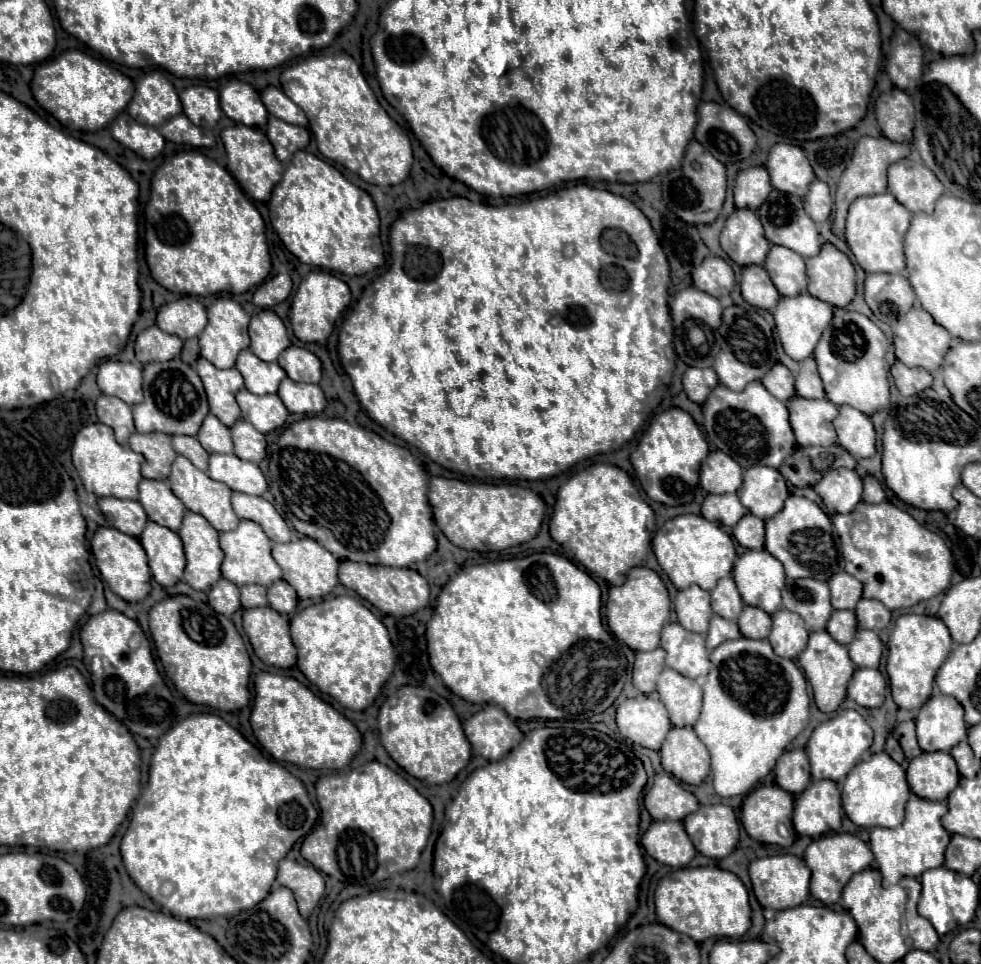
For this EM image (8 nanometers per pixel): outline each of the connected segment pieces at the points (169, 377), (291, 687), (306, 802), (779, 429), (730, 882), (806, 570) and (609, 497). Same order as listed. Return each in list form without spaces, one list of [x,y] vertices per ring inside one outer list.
[[[179,356],[169,362],[157,362],[157,364],[143,366],[143,394],[145,394],[145,400],[133,406],[135,428],[141,434],[163,432],[171,436],[175,434],[195,436],[201,428],[203,418],[209,414],[201,378]]]
[[[259,672],[253,680],[253,686],[255,700],[251,728],[259,744],[275,760],[311,770],[341,770],[357,754],[361,734],[357,732],[355,724],[295,678]]]
[[[193,714],[185,720],[181,720],[179,724],[175,724],[171,730],[167,730],[159,738],[159,746],[155,748],[155,752],[151,756],[147,788],[143,790],[137,804],[133,806],[133,816],[131,816],[129,828],[123,836],[123,840],[121,840],[121,856],[123,856],[123,864],[125,864],[131,880],[135,882],[135,886],[141,888],[157,906],[165,908],[175,918],[181,918],[181,920],[195,920],[195,918],[211,920],[211,918],[217,918],[217,916],[235,916],[241,910],[253,908],[255,904],[259,904],[259,900],[263,900],[269,894],[271,884],[277,876],[277,862],[287,856],[287,852],[291,850],[291,846],[297,840],[309,833],[309,830],[317,822],[317,816],[319,814],[317,814],[315,806],[311,804],[309,794],[307,794],[307,790],[305,790],[305,786],[301,784],[299,778],[289,774],[275,760],[267,758],[259,748],[255,748],[251,742],[247,742],[223,718],[219,718],[215,714]]]
[[[761,382],[747,384],[747,388],[743,392],[731,392],[729,388],[719,384],[711,392],[709,400],[703,404],[703,416],[705,416],[703,428],[705,428],[709,442],[713,442],[717,450],[727,452],[727,456],[731,456],[743,468],[751,468],[755,464],[779,468],[781,462],[795,450],[795,436],[789,426],[789,412],[785,408],[785,404],[781,400],[777,400],[773,394],[769,394]]]
[[[717,866],[681,868],[663,876],[655,890],[655,912],[661,924],[691,936],[695,942],[703,942],[707,938],[739,940],[751,926],[747,888],[733,872]]]
[[[791,494],[783,510],[765,520],[765,550],[785,566],[785,574],[791,580],[815,578],[827,582],[835,572],[843,570],[841,544],[831,520],[815,502],[803,496]]]
[[[596,463],[567,480],[559,492],[549,522],[551,538],[569,548],[575,560],[591,574],[613,586],[623,584],[627,572],[641,566],[655,530],[655,514],[633,486],[629,474],[617,466]]]

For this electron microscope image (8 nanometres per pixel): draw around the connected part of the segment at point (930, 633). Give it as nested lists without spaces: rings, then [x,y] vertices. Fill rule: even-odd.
[[[903,614],[895,620],[895,628],[887,642],[887,648],[889,648],[887,676],[889,676],[893,702],[899,708],[905,708],[905,710],[921,708],[929,700],[929,696],[933,692],[935,672],[949,656],[951,644],[953,644],[953,640],[951,640],[947,626],[935,616]]]

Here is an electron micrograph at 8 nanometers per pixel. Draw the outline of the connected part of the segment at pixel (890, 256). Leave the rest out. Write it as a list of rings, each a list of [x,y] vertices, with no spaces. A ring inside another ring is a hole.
[[[889,192],[877,196],[861,196],[857,198],[847,214],[845,224],[845,240],[859,262],[859,266],[867,272],[887,272],[909,276],[907,260],[905,260],[905,232],[911,224],[911,212],[903,208]]]

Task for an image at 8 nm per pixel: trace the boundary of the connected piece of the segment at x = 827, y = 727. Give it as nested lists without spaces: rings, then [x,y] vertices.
[[[843,710],[839,716],[821,722],[813,730],[813,734],[805,746],[805,752],[811,762],[811,778],[839,782],[859,762],[861,754],[869,750],[871,742],[873,742],[873,730],[857,710]]]

